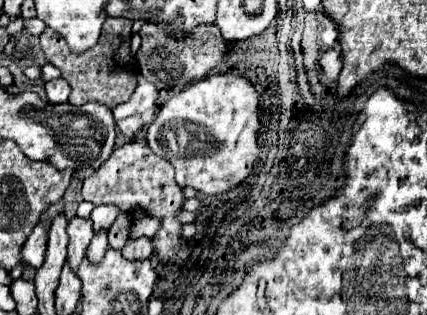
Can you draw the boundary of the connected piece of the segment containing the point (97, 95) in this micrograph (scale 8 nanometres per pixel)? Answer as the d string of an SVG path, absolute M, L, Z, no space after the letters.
M109 16L103 24L101 40L95 44L95 48L81 52L81 54L71 52L69 46L65 44L63 36L55 30L45 30L39 36L39 44L41 44L41 50L47 58L47 62L57 66L63 72L63 78L71 86L69 104L81 106L81 104L87 104L87 102L99 102L99 104L107 104L109 108L115 108L117 104L127 102L131 98L131 92L135 90L133 72L137 70L135 62L129 56L131 26L133 26L131 20Z

